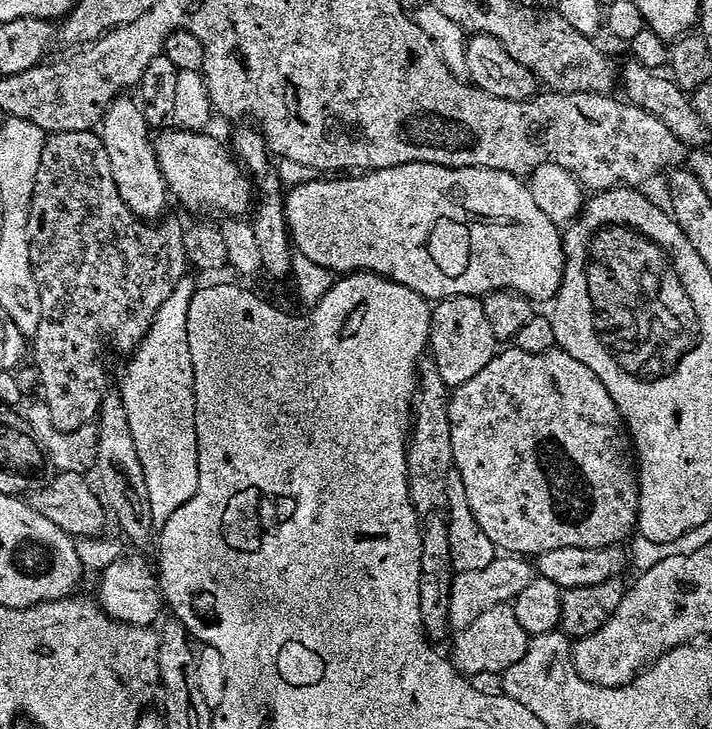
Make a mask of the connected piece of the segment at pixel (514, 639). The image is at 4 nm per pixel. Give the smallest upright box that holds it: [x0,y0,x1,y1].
[450,603,530,678]

